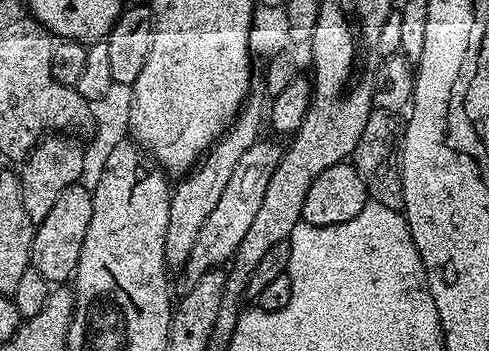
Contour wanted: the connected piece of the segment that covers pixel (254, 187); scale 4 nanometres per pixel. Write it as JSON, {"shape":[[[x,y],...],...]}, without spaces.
{"shape":[[[263,137],[253,145],[249,145],[249,149],[245,149],[241,161],[237,161],[237,165],[233,165],[233,174],[229,176],[225,190],[221,192],[221,198],[217,200],[217,206],[213,209],[213,213],[209,213],[205,225],[201,225],[201,233],[197,233],[197,242],[193,245],[193,253],[189,253],[189,261],[185,265],[184,271],[187,272],[184,273],[183,280],[179,283],[178,290],[180,292],[193,289],[195,282],[204,273],[235,258],[237,245],[241,245],[241,240],[245,237],[249,224],[255,220],[257,209],[261,209],[265,189],[269,189],[269,180],[273,178],[273,173],[281,161],[283,153],[282,146],[278,147],[277,144],[270,143],[266,137]]]}

